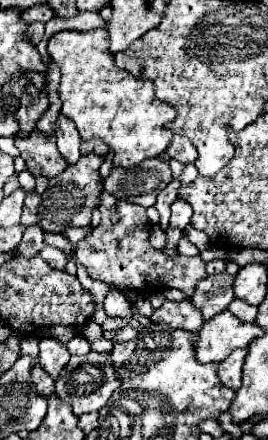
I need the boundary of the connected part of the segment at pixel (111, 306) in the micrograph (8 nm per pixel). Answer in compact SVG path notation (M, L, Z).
M111 288L111 292L105 296L103 300L103 308L107 312L107 316L119 316L119 318L133 318L133 310L131 304L127 302L127 298L117 290Z

